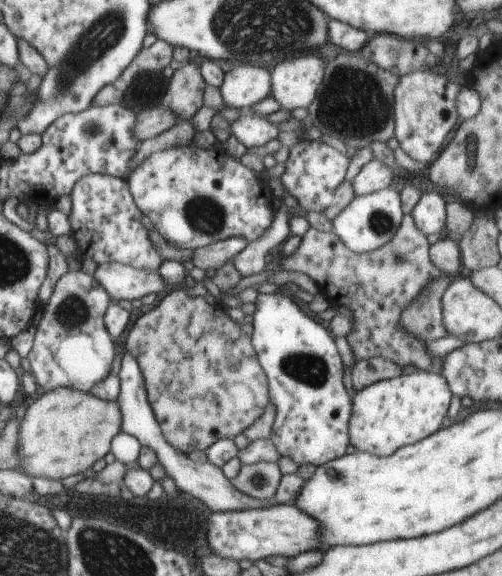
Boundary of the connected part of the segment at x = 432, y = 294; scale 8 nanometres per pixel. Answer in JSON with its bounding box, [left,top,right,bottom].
[400,274,453,341]

